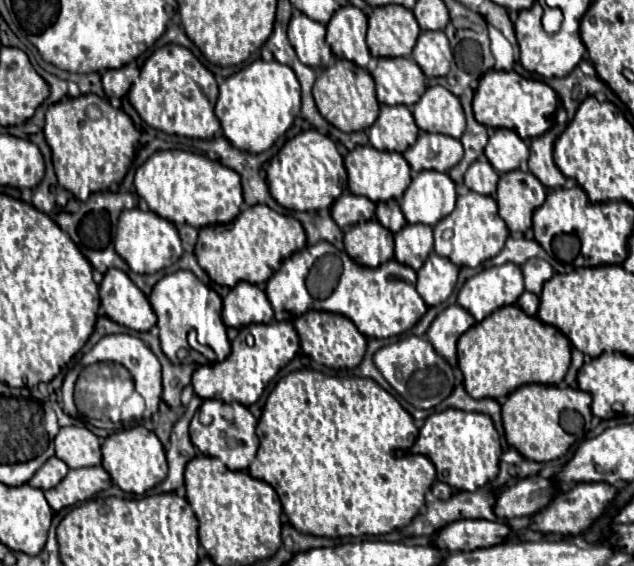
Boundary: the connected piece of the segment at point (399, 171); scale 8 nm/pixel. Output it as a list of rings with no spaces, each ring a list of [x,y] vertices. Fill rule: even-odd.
[[[356,146],[350,150],[344,158],[344,166],[348,172],[348,188],[352,194],[366,196],[374,202],[384,202],[384,200],[400,200],[404,190],[410,184],[410,164],[404,160],[400,152],[386,152],[386,150],[376,150],[372,146]]]

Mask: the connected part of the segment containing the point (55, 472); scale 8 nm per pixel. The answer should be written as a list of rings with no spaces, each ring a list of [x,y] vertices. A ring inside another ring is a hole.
[[[52,456],[50,460],[46,460],[46,464],[42,464],[42,468],[38,468],[38,472],[30,478],[28,484],[32,488],[50,490],[50,488],[54,488],[66,476],[66,472],[68,472],[68,466],[60,458]]]

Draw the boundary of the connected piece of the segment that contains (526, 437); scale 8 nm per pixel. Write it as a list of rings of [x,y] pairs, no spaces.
[[[524,384],[508,394],[502,404],[502,420],[506,442],[514,446],[524,458],[536,462],[548,462],[566,454],[566,450],[576,442],[574,434],[568,434],[560,426],[560,414],[564,410],[576,410],[582,416],[592,416],[590,412],[592,396],[584,390],[570,386],[550,386],[550,384]]]

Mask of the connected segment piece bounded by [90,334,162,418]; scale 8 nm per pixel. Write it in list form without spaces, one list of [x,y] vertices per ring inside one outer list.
[[[110,334],[110,336],[104,336],[90,350],[90,360],[92,362],[112,360],[112,362],[124,364],[128,368],[128,372],[132,374],[132,378],[134,378],[136,392],[146,400],[146,412],[144,412],[144,416],[150,418],[158,410],[158,402],[160,402],[160,396],[162,396],[162,384],[160,384],[160,372],[158,372],[160,364],[158,364],[158,358],[154,356],[154,352],[138,336],[132,336],[132,334]]]

